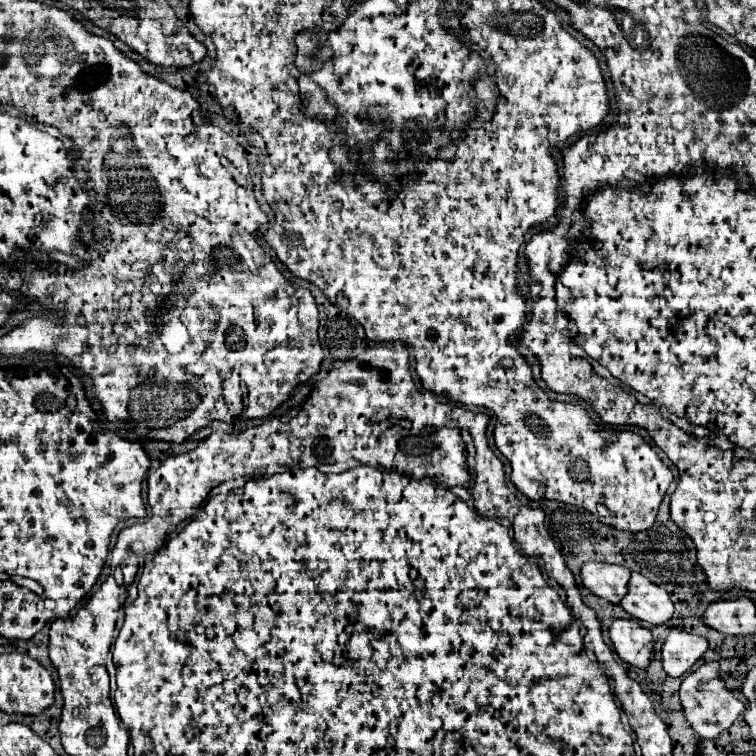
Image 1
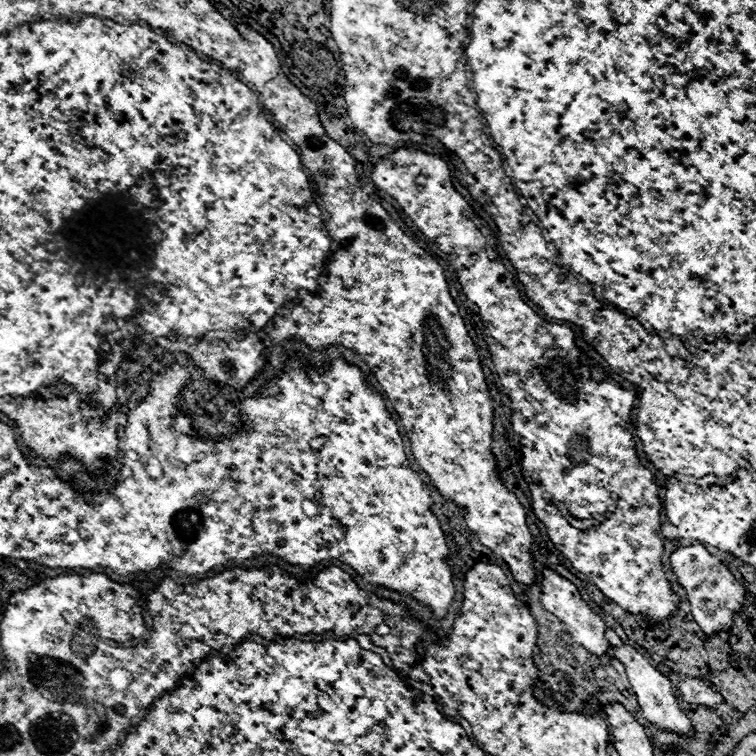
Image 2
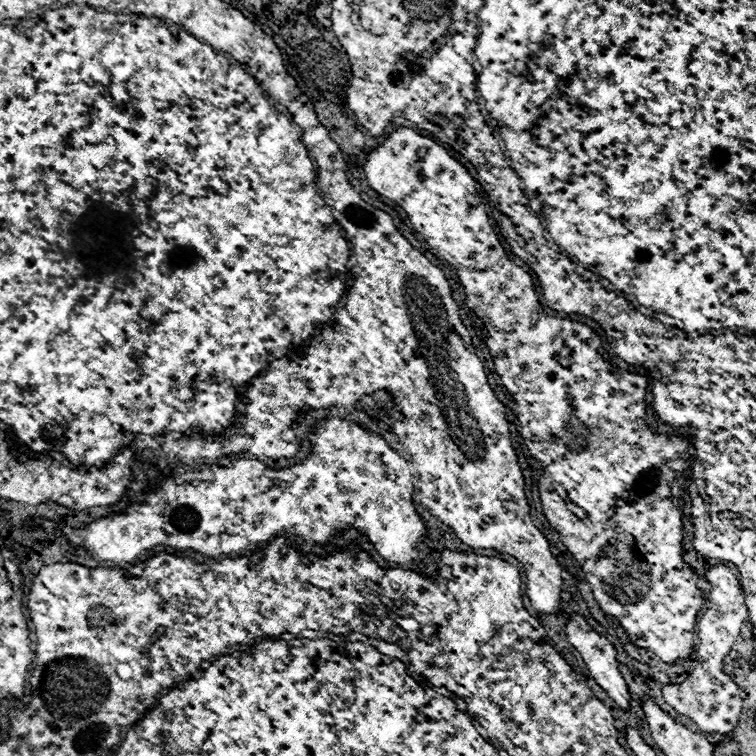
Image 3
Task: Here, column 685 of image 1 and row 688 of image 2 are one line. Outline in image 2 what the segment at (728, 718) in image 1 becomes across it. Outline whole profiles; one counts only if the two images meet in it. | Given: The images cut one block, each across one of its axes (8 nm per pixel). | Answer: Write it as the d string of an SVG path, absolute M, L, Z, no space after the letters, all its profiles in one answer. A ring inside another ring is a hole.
M686 678L680 684L680 694L686 702L690 704L706 704L706 706L716 706L722 702L722 696L718 694L716 688L708 686L706 682L700 682L696 678Z

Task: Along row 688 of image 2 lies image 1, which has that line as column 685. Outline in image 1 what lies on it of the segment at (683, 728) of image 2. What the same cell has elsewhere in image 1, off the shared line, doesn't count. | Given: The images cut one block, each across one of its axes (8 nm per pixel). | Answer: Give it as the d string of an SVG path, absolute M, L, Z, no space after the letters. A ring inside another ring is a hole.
M672 628L662 646L662 664L668 676L684 676L708 650L708 640Z

